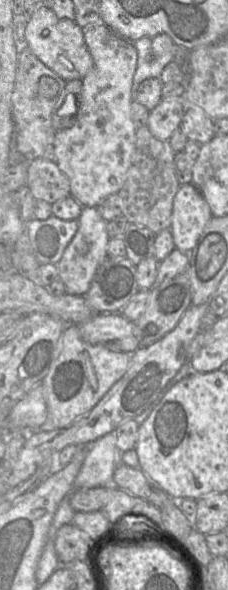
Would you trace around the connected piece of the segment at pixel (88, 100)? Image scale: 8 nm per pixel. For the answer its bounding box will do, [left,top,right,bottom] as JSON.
[53,24,138,207]

